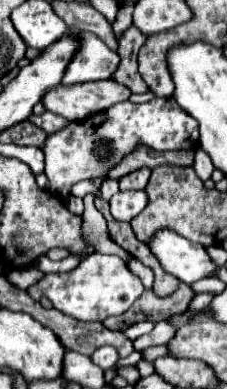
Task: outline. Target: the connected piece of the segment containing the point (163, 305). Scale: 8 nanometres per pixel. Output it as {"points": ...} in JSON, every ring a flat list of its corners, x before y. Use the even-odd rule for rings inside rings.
{"points":[[180,283,180,287,168,297,156,297,154,293,142,293,140,299,134,301,132,309,122,313,120,317,108,317,104,321,104,325,112,331,118,331,118,329,124,331,136,321,156,321,158,323,166,317,172,317,172,315,188,309,194,295,196,295,194,289,184,283],[138,303,140,303,140,307,138,307]]}

